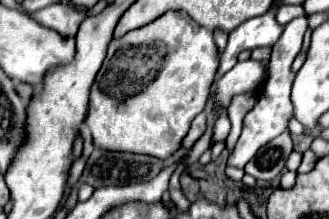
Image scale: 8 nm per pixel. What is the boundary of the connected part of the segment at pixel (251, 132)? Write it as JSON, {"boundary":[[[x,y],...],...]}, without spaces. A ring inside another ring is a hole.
{"boundary":[[[306,16],[302,18],[294,18],[290,24],[286,24],[280,40],[272,46],[272,60],[270,60],[270,68],[268,68],[268,80],[264,82],[264,88],[258,92],[258,102],[256,106],[244,116],[244,128],[242,134],[236,142],[234,152],[228,158],[228,166],[236,166],[236,168],[244,168],[248,164],[248,160],[252,160],[252,156],[270,140],[274,140],[276,136],[280,136],[282,132],[288,130],[288,122],[294,118],[294,104],[290,100],[290,90],[292,90],[292,82],[294,82],[294,72],[292,72],[292,62],[296,58],[296,54],[302,50],[302,42],[304,42],[304,32],[306,32]]]}

